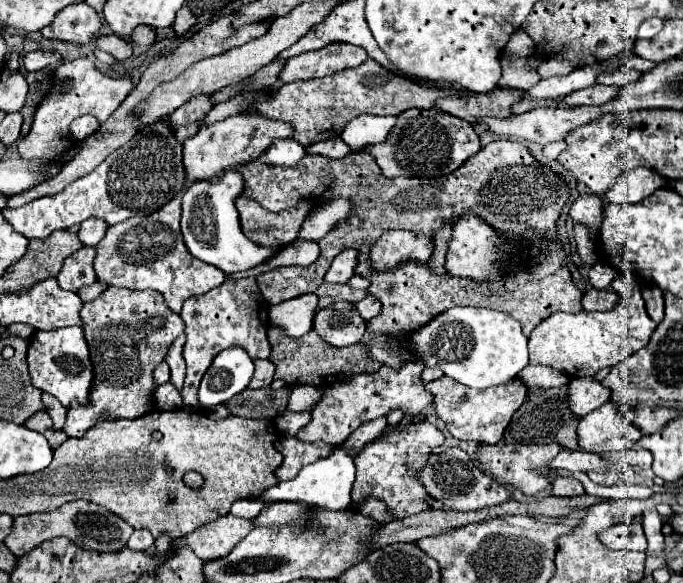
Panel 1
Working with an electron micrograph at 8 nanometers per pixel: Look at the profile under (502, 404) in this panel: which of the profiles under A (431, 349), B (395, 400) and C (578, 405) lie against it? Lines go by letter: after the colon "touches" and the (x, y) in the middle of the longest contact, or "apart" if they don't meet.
A: touches (476, 388)
B: touches (428, 391)
C: apart

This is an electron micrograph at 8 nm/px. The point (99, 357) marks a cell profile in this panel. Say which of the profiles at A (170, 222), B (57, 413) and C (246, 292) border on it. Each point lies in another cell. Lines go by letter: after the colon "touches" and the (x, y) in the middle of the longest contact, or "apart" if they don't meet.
A: touches (147, 289)
B: touches (65, 419)
C: touches (183, 323)

